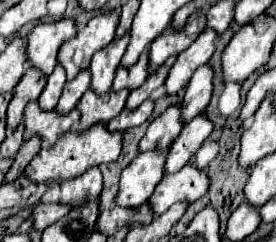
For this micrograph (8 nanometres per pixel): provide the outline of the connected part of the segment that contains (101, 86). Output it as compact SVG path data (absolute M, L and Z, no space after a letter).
M129 33L123 35L121 39L113 39L107 47L103 47L101 51L97 51L91 59L89 71L91 71L91 89L95 91L111 91L111 83L115 77L115 69L121 63L121 57L127 49L129 43Z

